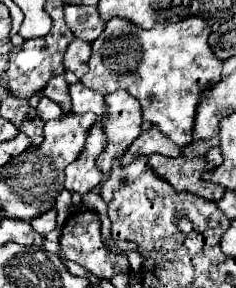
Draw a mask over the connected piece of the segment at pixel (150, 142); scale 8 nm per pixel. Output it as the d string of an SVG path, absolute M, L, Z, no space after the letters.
M155 126L147 132L141 132L139 138L129 146L127 154L123 156L123 162L131 162L135 156L149 156L149 154L163 154L163 156L181 156L181 146L177 146L173 140L169 140L161 130Z

